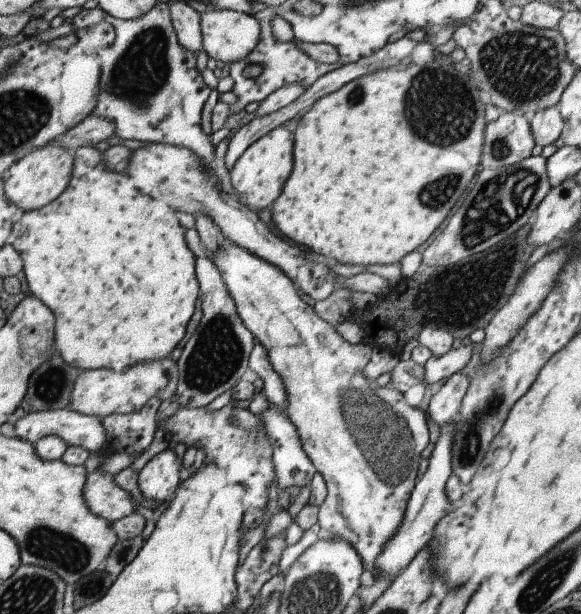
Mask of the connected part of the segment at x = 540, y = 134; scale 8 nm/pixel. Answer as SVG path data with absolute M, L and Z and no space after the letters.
M555 107L537 110L528 119L535 144L543 147L559 138L563 128L563 119Z

